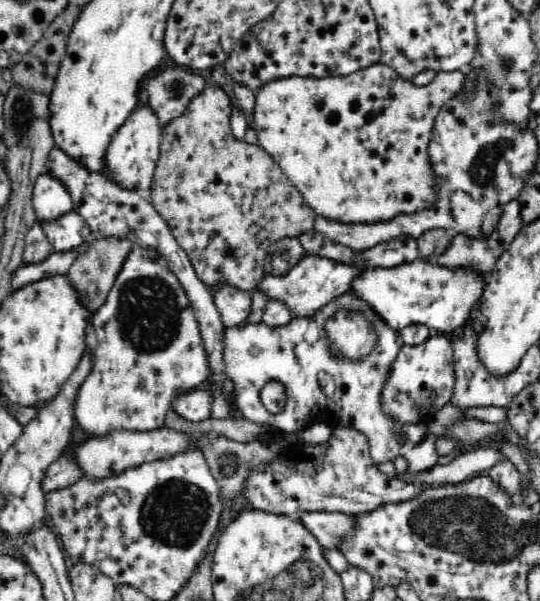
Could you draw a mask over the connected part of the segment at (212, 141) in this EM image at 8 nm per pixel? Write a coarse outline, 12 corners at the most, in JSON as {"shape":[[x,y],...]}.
{"shape":[[221,87],[162,125],[144,197],[204,284],[252,292],[318,216]]}

